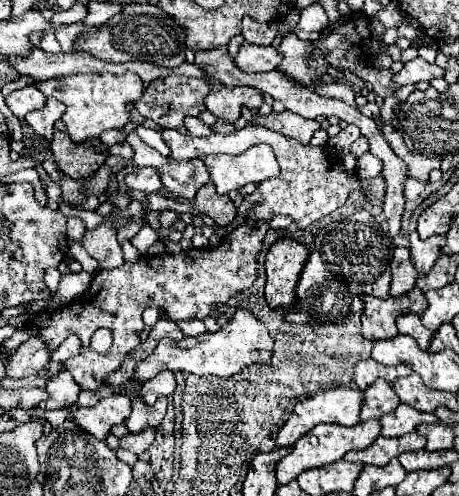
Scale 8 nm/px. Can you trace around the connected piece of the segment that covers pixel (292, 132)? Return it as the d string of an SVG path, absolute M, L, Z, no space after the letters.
M284 110L280 114L272 112L268 116L260 116L256 114L254 120L252 120L254 126L264 126L268 130L274 130L274 132L280 132L288 138L294 138L298 140L300 144L308 144L312 140L312 134L320 128L320 124L316 120L308 120L308 118L302 118L290 110Z

